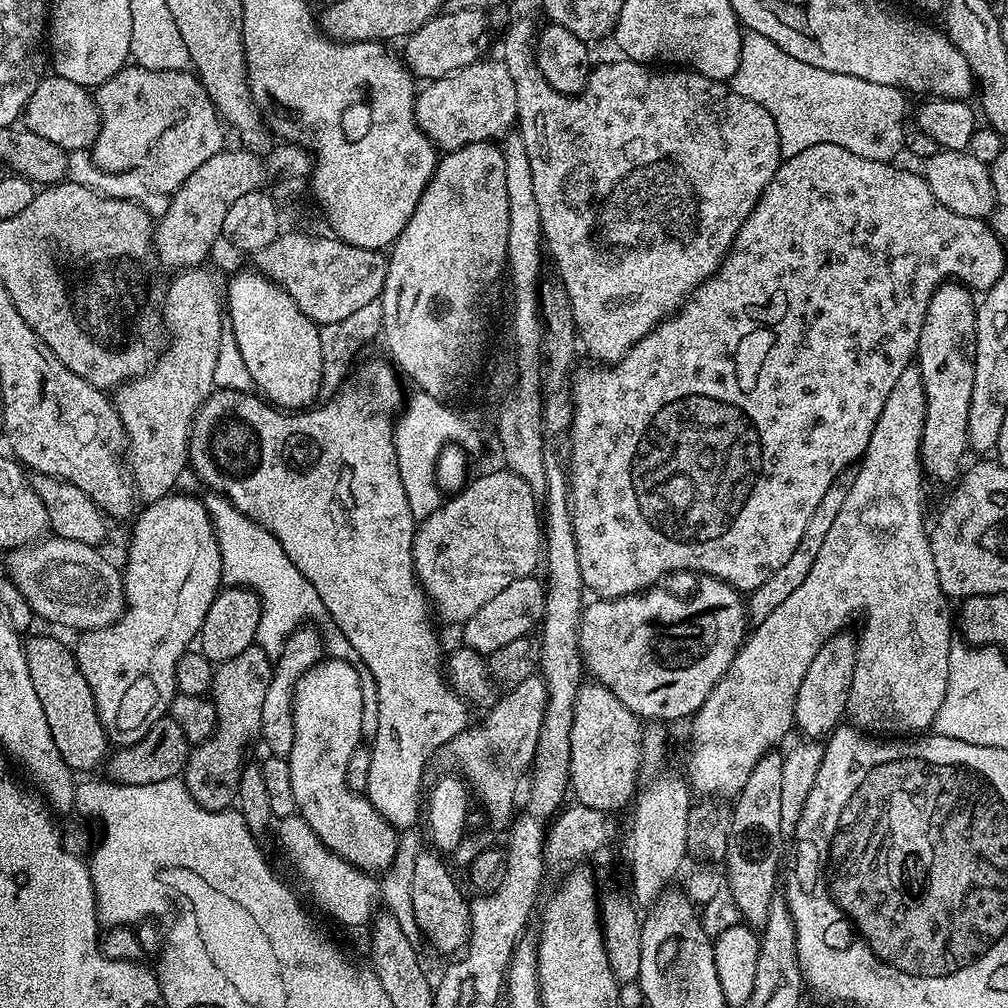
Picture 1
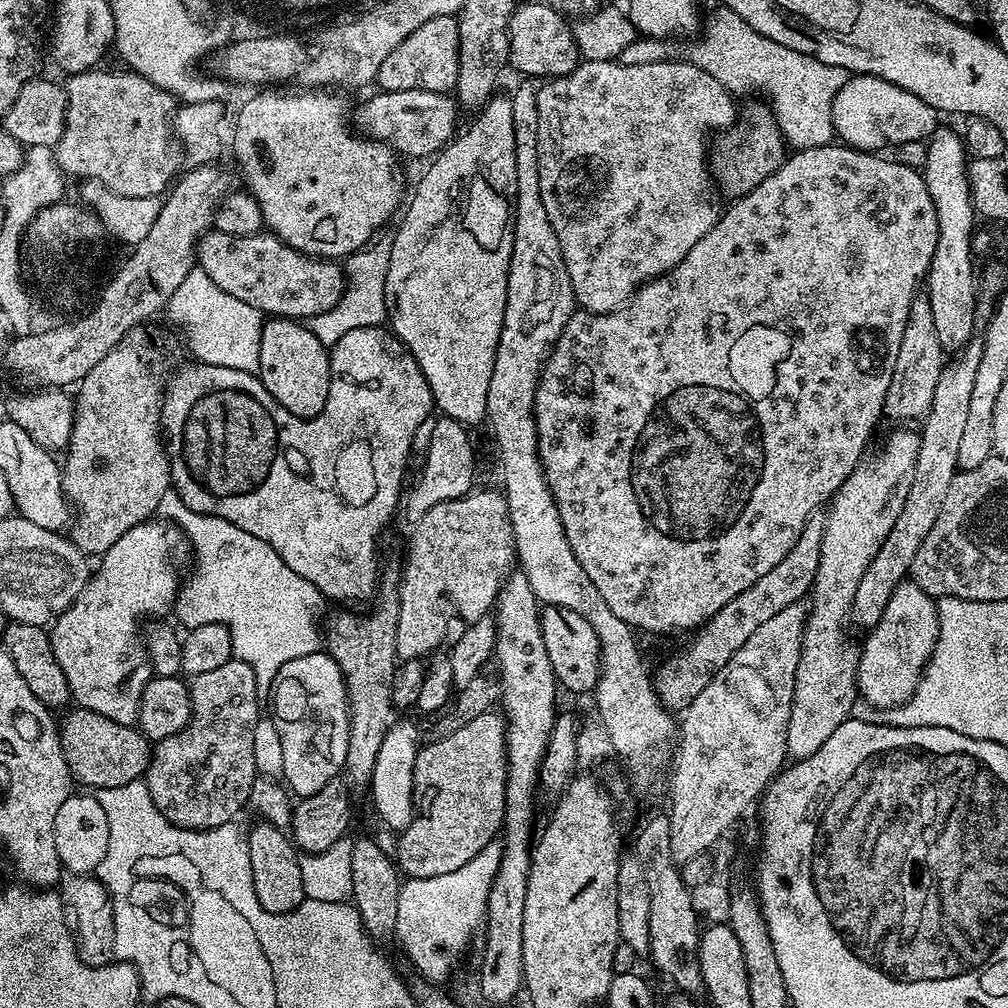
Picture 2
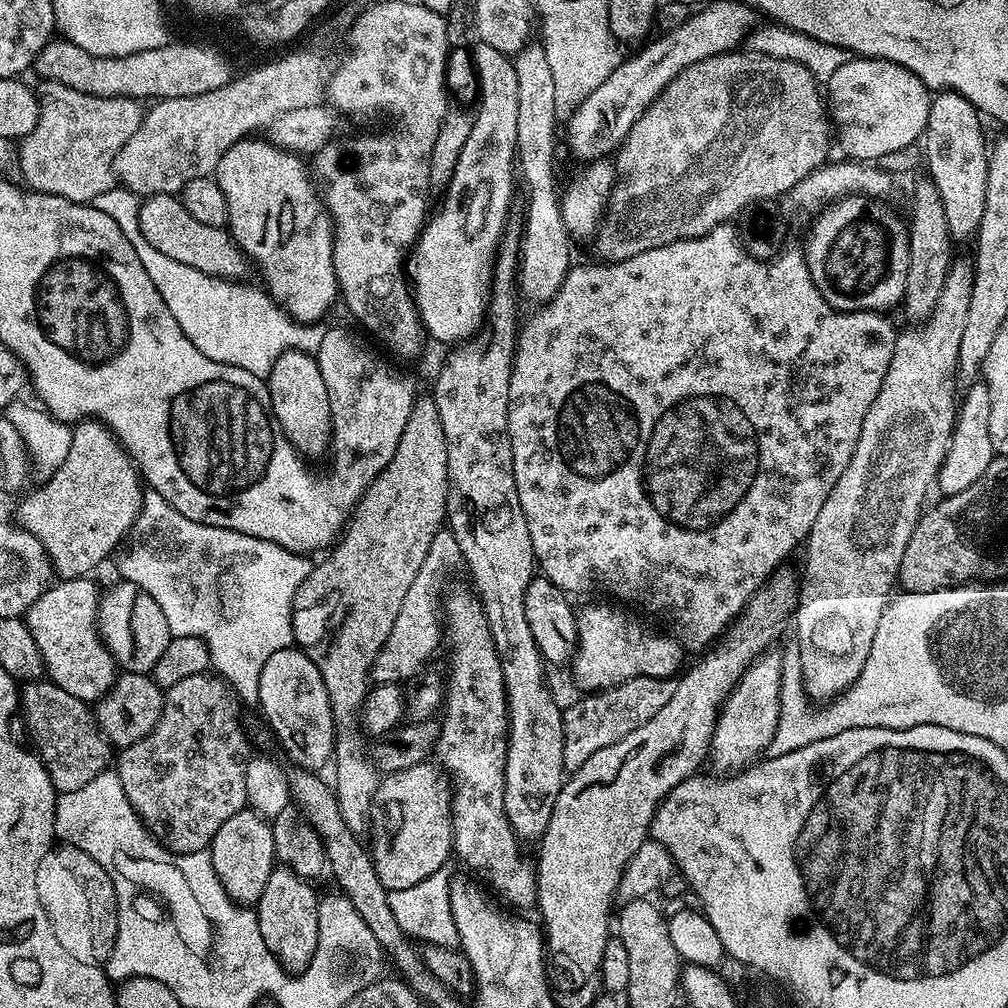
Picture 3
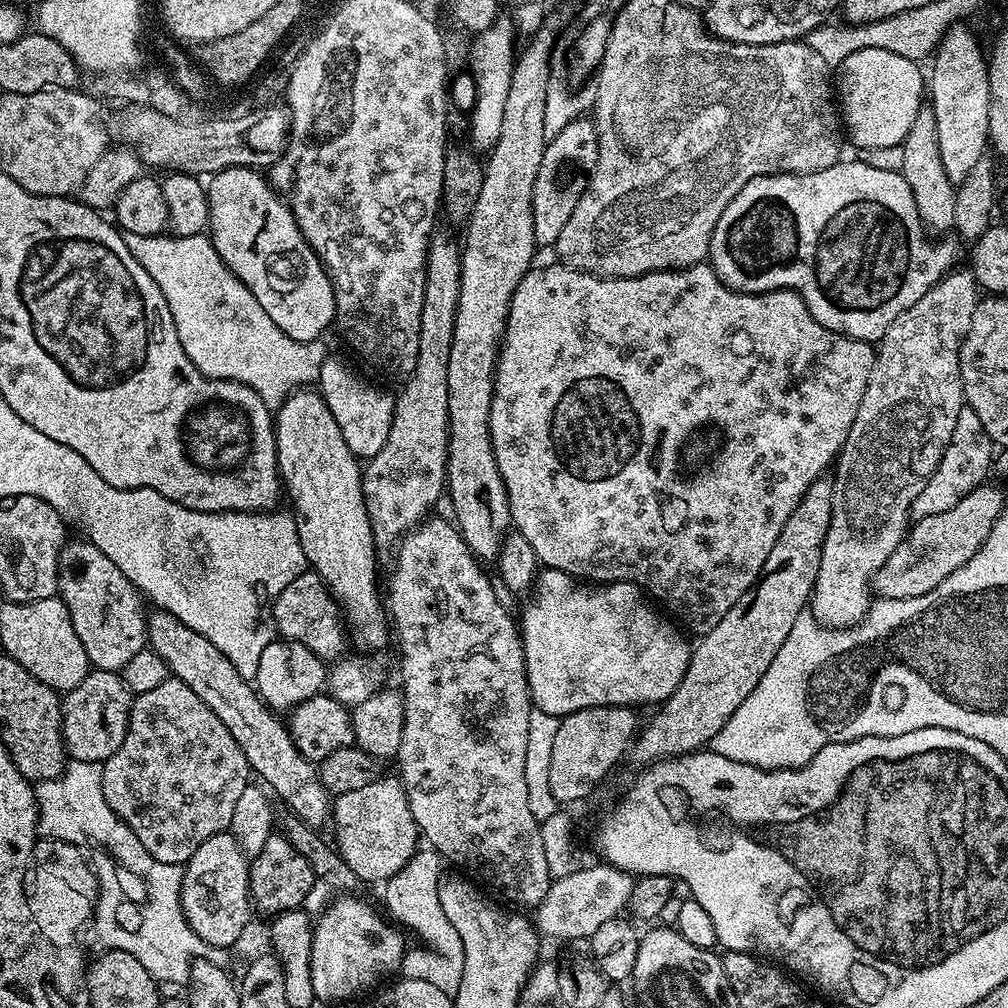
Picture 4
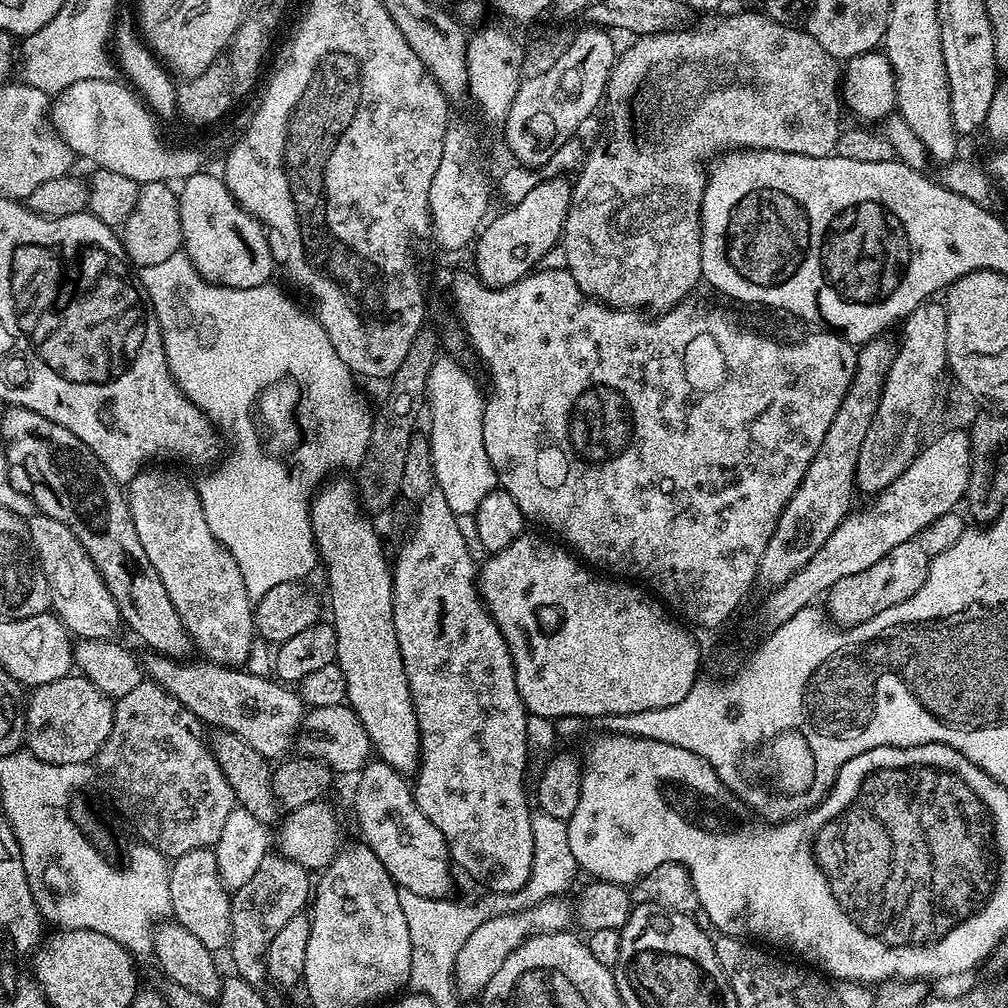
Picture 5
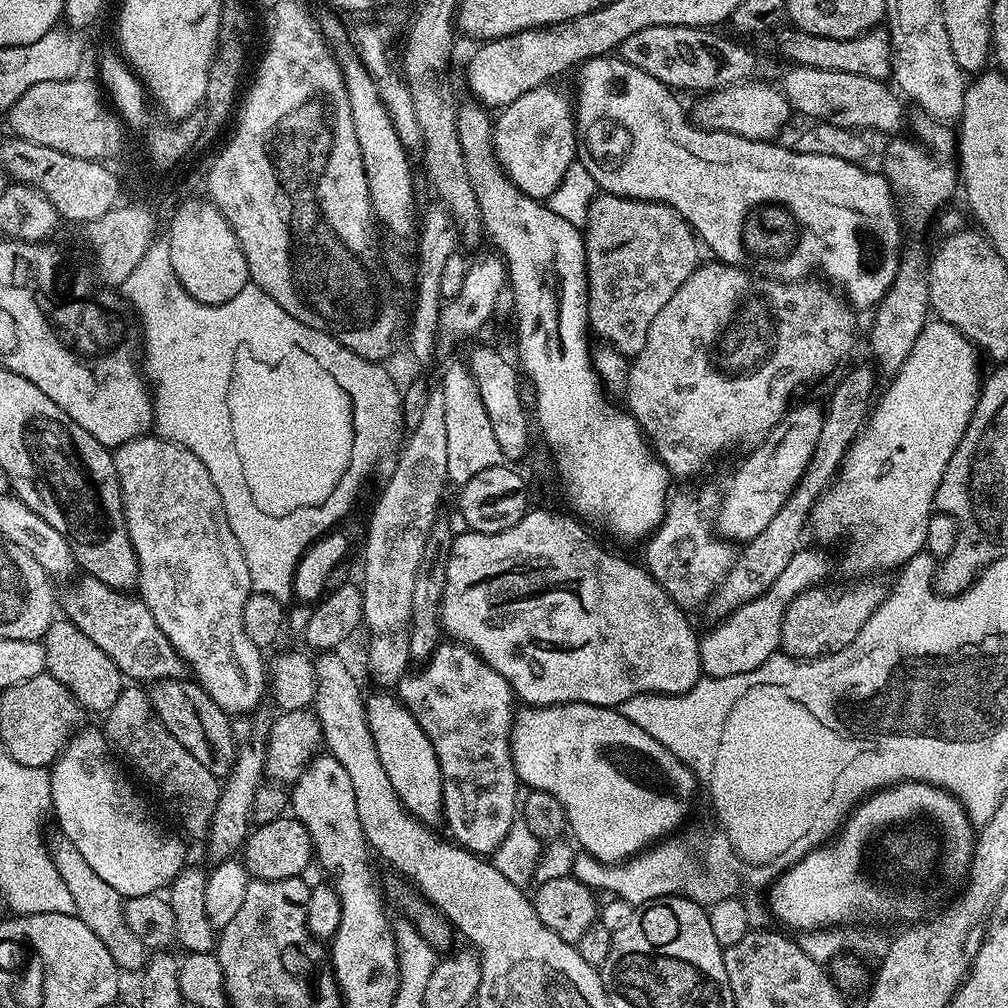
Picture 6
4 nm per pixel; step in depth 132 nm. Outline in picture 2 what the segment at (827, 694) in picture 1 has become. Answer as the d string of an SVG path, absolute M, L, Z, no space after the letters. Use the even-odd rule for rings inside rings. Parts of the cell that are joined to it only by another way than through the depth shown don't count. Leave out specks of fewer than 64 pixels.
M974 338L960 349L955 358L949 359L942 374L938 374L938 386L934 386L934 402L930 402L930 410L918 428L920 445L914 466L914 482L910 486L910 494L906 494L906 506L902 514L898 514L894 530L890 530L878 554L870 562L870 566L866 566L866 574L858 584L852 603L850 620L853 625L856 623L865 630L876 627L882 614L888 609L894 590L899 584L905 583L906 577L911 573L918 546L926 542L926 534L930 534L934 522L938 522L938 514L942 514L942 502L946 502L946 494L950 494L950 482L954 482L958 471L958 450L983 350L983 339Z

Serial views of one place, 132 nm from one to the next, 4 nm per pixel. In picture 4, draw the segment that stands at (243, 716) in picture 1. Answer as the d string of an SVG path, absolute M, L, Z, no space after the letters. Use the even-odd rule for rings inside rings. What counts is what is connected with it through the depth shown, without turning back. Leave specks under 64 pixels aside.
M169 678L160 686L154 686L154 690L141 692L133 699L126 738L122 738L122 746L118 746L118 750L114 750L114 754L110 754L110 758L102 764L102 794L106 798L106 806L110 806L110 810L118 814L121 822L130 826L130 830L134 830L138 842L142 842L142 846L146 846L146 850L150 850L150 854L158 858L158 862L181 866L187 864L194 850L198 850L198 846L202 846L206 838L214 838L214 834L231 829L234 805L238 802L238 797L242 795L242 790L246 790L249 783L250 769L247 758L233 735L222 724L222 719L218 718L217 714L214 714L213 710L210 710L205 702L198 698L197 694L194 694L194 690L190 690L190 686L186 686L186 682L175 678Z

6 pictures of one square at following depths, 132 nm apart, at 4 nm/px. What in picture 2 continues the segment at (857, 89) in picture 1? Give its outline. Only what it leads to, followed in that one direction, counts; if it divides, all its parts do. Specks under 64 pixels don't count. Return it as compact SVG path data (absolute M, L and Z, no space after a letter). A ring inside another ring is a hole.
M713 8L709 16L707 13L703 17L698 35L685 43L689 44L682 52L683 59L718 78L733 94L741 92L748 96L757 92L765 96L760 98L766 101L789 149L817 148L833 143L832 103L844 85L844 68L818 62L818 58L798 54L798 50L790 50L790 46L781 46L774 38L758 34L758 30L754 30L750 22L742 22L734 10Z

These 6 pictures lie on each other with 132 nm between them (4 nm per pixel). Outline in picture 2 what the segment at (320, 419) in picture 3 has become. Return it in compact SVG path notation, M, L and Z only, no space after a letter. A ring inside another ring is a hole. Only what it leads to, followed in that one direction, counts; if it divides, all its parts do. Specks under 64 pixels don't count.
M272 318L260 329L260 370L259 377L266 390L292 416L300 416L304 420L316 416L326 406L326 398L330 394L330 352L308 326L299 320Z

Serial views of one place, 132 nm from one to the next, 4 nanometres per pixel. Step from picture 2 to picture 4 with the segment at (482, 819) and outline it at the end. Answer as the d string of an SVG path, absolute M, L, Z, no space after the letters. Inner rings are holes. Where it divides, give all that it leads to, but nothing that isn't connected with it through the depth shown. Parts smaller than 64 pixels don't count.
M381 775L379 780L370 782L370 786L346 790L346 794L335 797L332 800L330 824L331 827L336 827L336 842L334 841L336 852L362 882L368 883L369 880L370 883L379 885L394 874L398 874L398 870L406 867L418 851L418 843L416 844L418 829L414 822L414 814L410 814L406 790L395 775Z

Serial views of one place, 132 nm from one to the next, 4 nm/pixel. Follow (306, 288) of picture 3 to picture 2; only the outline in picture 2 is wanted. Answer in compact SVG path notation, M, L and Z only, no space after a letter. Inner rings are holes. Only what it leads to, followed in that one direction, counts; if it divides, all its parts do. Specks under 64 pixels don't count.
M328 90L308 91L312 92L260 92L257 96L250 97L241 106L240 113L236 116L236 125L232 128L232 152L236 155L236 164L240 167L241 178L244 179L243 187L258 202L267 231L277 236L286 246L304 253L305 256L336 262L364 248L388 224L387 220L392 215L397 215L401 207L400 195L404 192L404 176L396 172L398 156L388 145L377 140L369 140L355 131L348 132L348 104L342 97L331 96L328 93L331 91Z

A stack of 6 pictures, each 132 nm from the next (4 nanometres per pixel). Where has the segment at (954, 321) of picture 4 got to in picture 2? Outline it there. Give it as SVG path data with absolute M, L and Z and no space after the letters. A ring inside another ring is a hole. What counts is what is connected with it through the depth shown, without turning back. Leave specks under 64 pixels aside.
M919 431L898 433L885 446L880 460L872 455L861 460L860 465L849 474L846 482L842 482L842 486L830 501L826 512L826 530L822 534L822 554L818 558L818 572L810 593L812 608L810 604L810 615L804 622L800 661L794 678L794 702L790 706L790 722L786 730L788 756L793 761L810 758L810 754L821 748L826 743L826 738L830 738L830 734L834 734L834 730L838 730L838 726L842 726L842 722L849 719L857 707L861 649L848 645L848 632L844 629L844 623L849 623L854 594L858 590L858 584L862 582L862 576L866 574L866 566L870 566L882 542L886 542L890 530L894 530L898 514L902 514L906 506L906 494L910 494L910 486L914 482L914 466L919 445Z

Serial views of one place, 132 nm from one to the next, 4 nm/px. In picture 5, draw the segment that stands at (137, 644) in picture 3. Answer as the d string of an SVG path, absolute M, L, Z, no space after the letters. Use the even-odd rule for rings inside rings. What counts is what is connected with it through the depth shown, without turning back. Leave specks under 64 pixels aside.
M32 514L27 517L28 533L36 547L36 558L39 560L44 577L48 583L51 611L64 623L73 637L80 640L111 641L112 636L122 628L120 611L106 590L102 574L90 562L90 554L82 550L82 542L54 518L43 514Z

